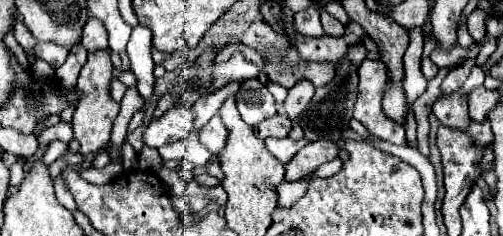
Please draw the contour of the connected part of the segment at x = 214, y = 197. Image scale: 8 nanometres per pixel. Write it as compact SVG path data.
M193 181L193 183L187 183L187 193L189 193L189 205L193 207L193 211L201 211L209 203L217 203L217 205L227 203L227 193L223 191L221 185L215 189L205 189L197 181Z

